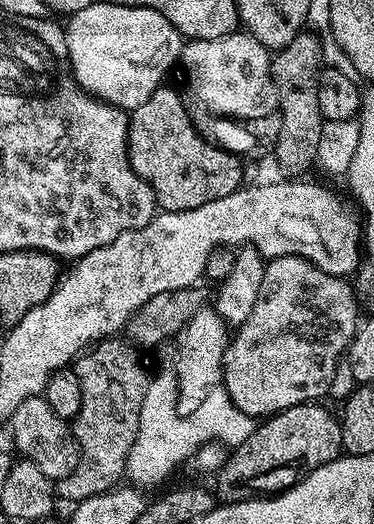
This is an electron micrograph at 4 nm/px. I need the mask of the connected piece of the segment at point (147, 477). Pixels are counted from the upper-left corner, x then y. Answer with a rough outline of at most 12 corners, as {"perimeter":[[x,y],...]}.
{"perimeter":[[217,389],[194,413],[145,399],[127,478],[164,483],[205,443],[258,425]]}

